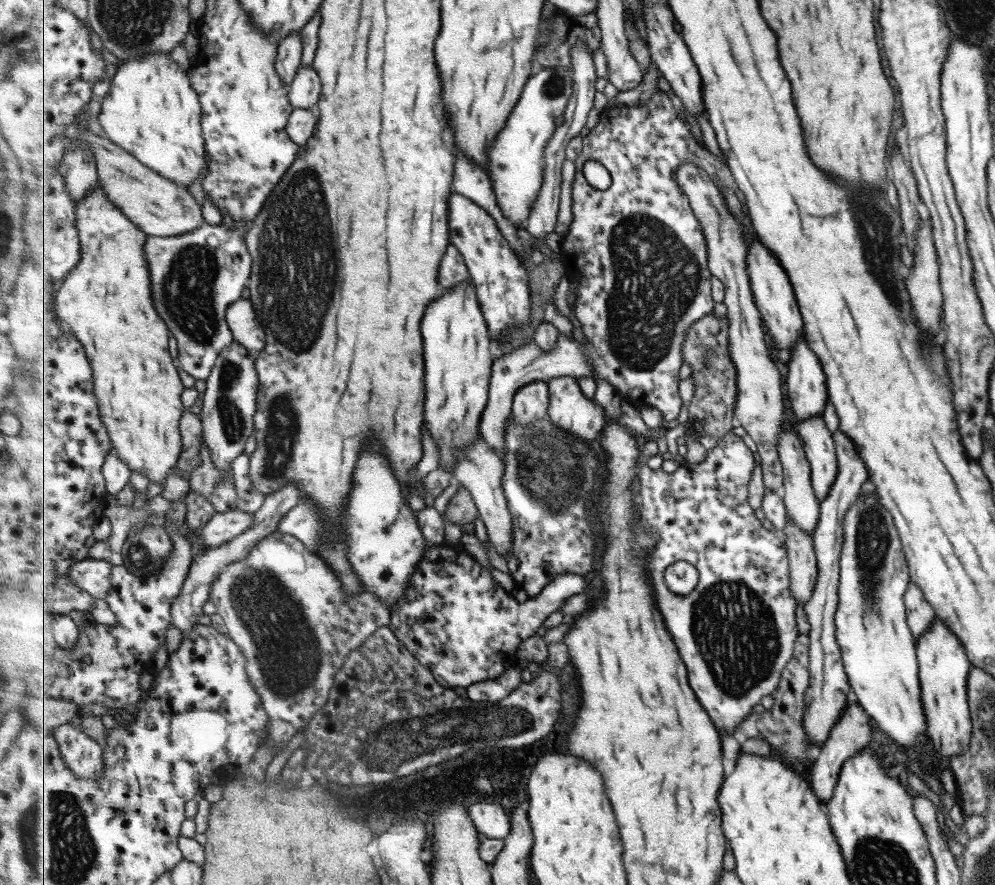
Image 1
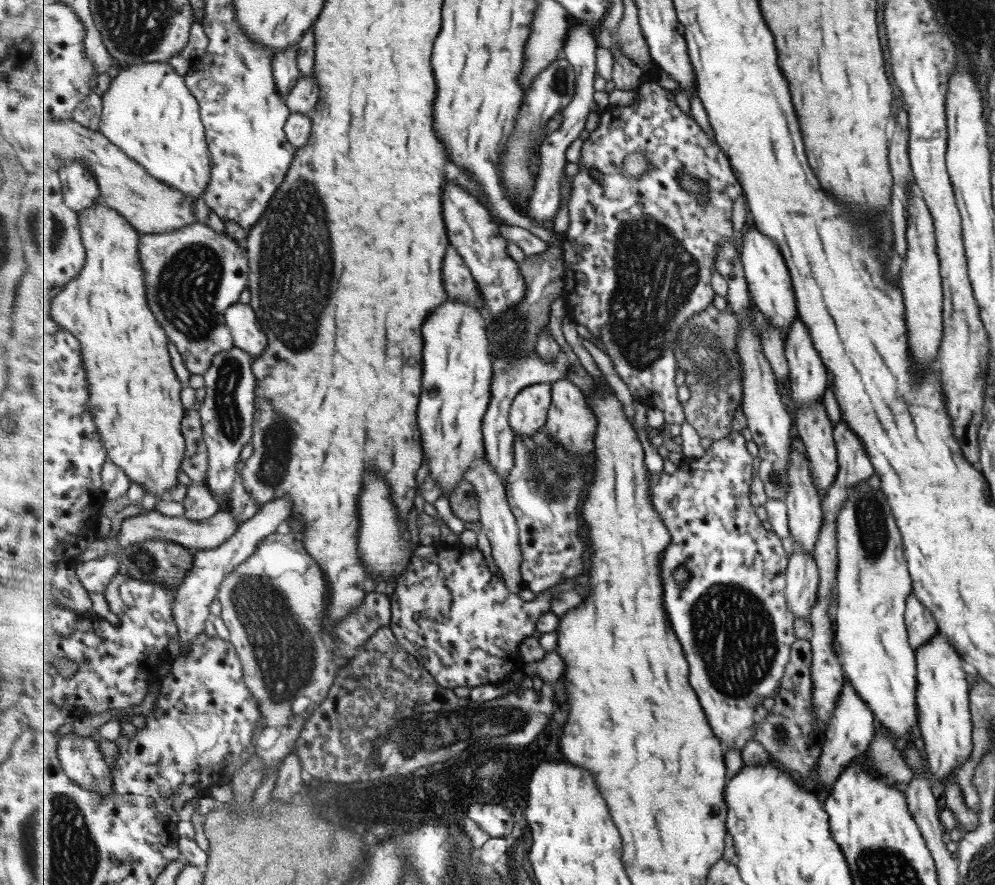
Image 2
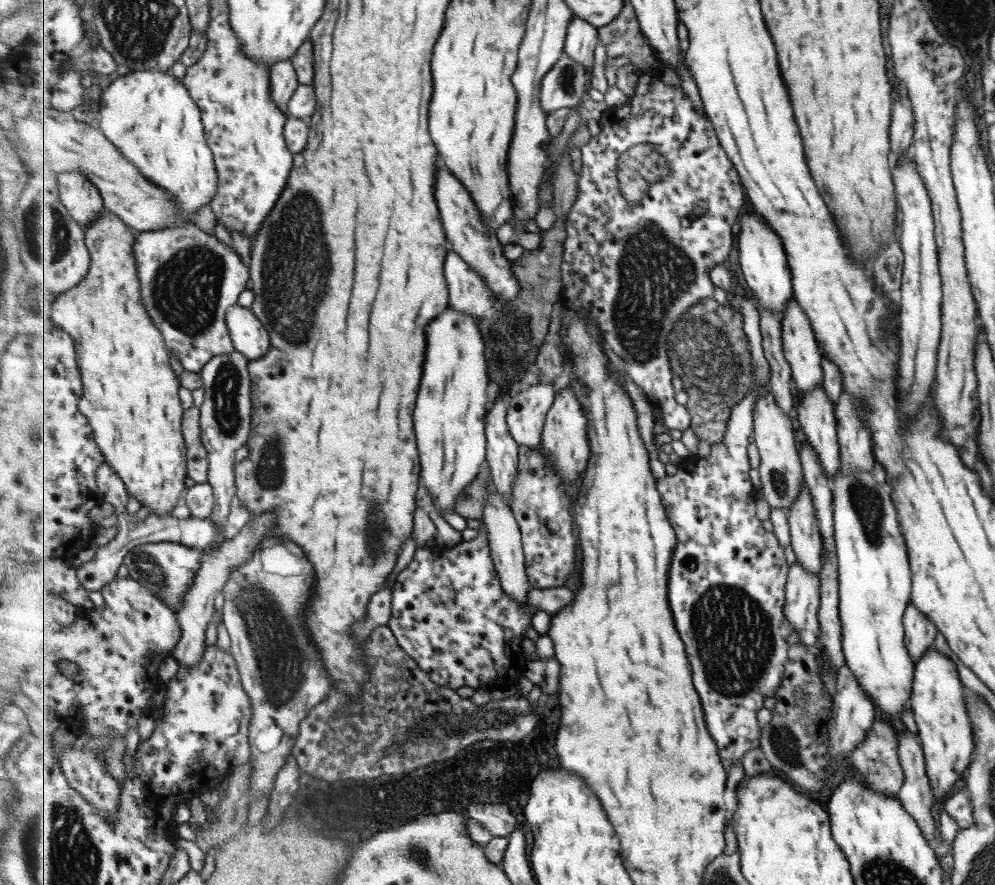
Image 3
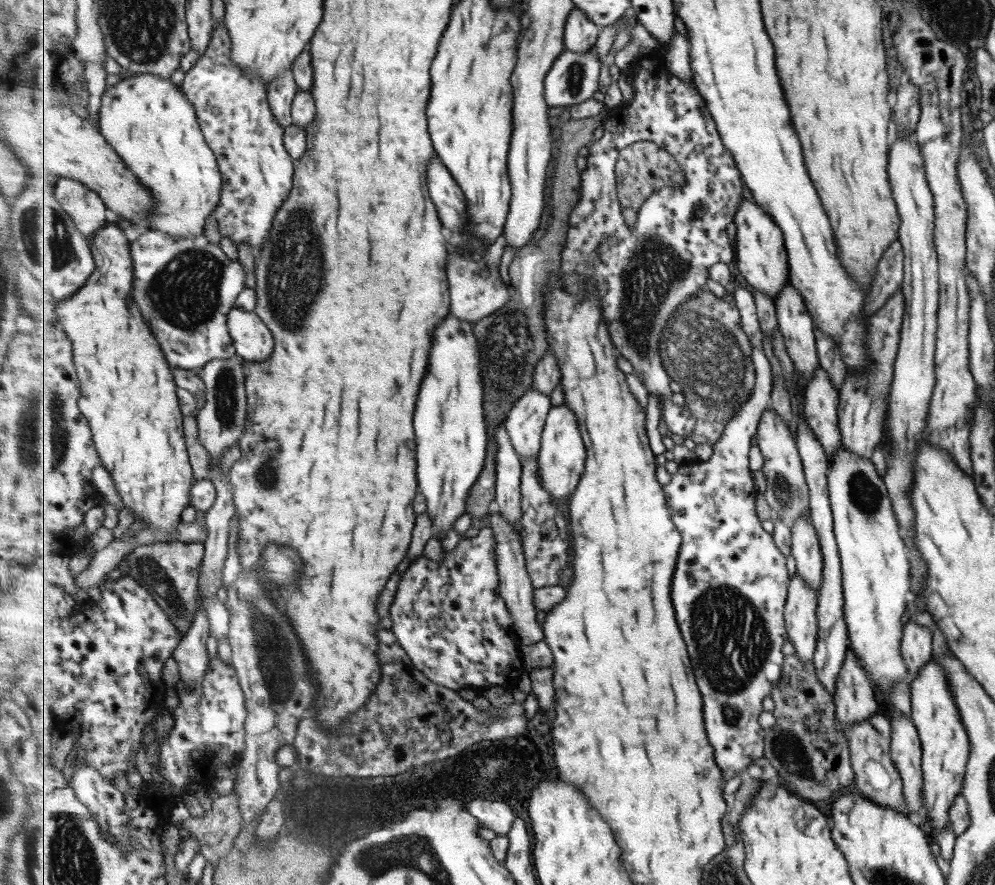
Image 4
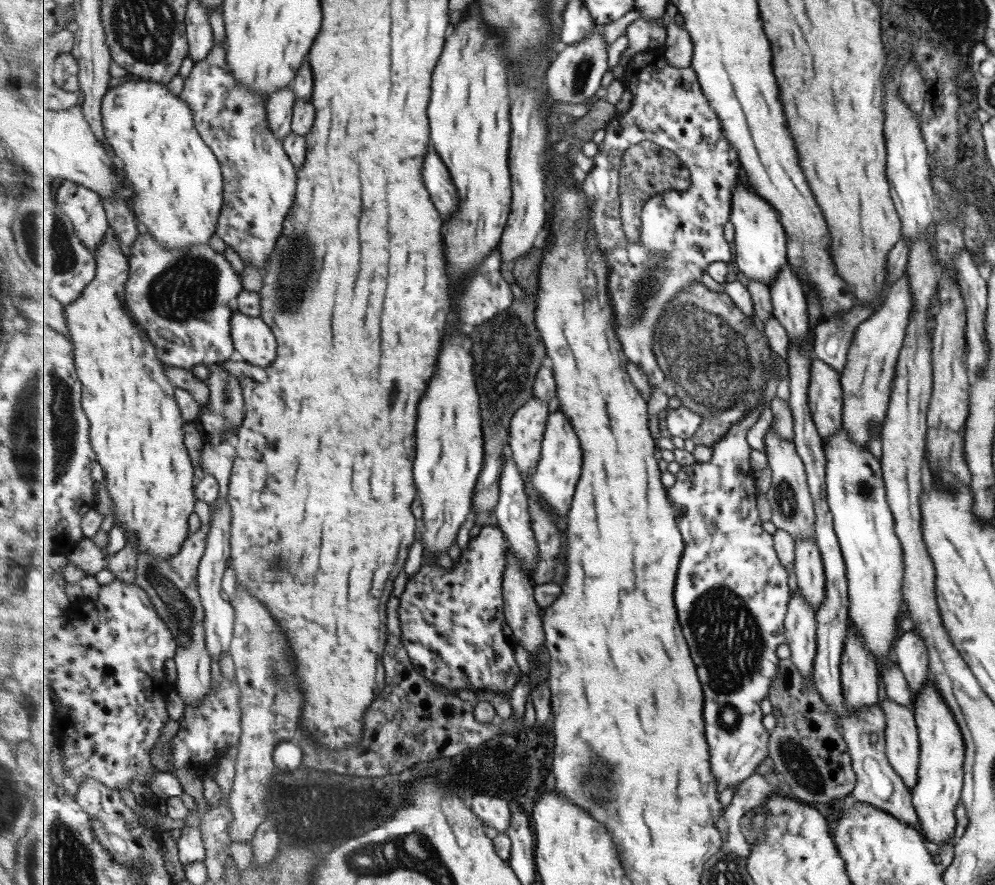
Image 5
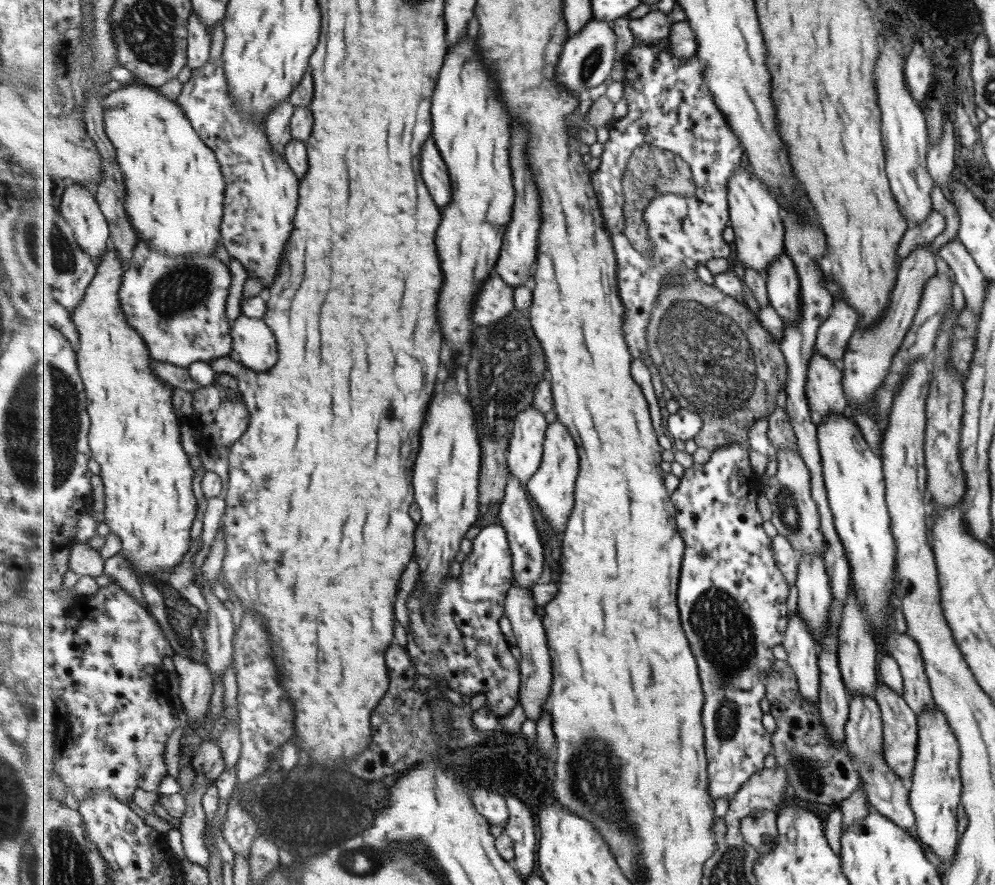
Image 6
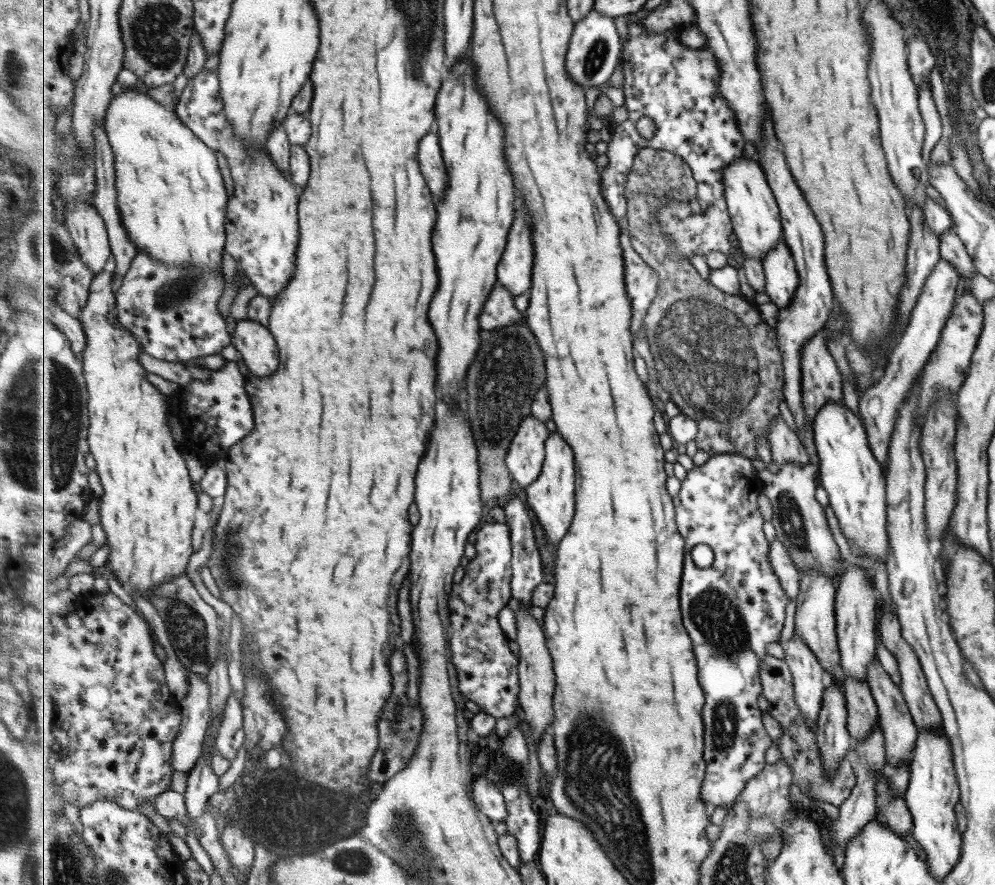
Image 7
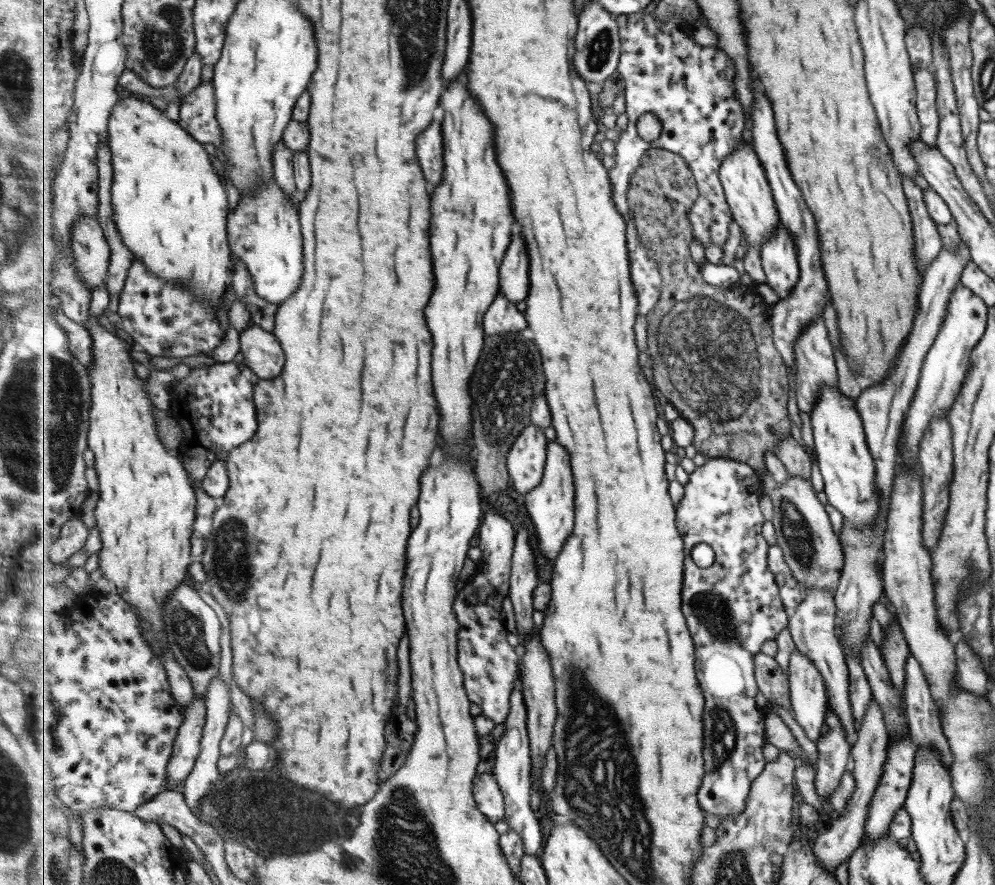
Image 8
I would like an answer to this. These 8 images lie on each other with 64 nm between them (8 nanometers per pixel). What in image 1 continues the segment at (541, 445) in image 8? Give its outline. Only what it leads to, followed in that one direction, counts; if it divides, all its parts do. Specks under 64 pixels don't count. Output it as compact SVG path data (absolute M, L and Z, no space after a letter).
M538 380L526 384L514 398L512 416L521 425L529 425L548 416L550 407L550 386L548 381Z

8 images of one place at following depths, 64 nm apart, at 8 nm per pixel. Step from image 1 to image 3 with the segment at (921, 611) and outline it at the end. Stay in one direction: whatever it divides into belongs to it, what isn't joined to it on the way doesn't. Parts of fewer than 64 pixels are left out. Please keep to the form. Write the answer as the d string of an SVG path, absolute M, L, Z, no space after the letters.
M909 602L902 613L902 627L904 630L903 643L907 649L910 660L917 662L921 655L931 646L936 636L936 627L929 618L917 610Z

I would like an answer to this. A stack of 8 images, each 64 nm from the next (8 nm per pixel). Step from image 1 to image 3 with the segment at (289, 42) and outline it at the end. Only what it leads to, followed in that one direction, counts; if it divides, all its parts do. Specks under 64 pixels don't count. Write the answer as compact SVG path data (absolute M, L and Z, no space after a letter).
M292 58L275 63L270 69L272 77L273 98L280 109L287 115L291 97L299 89L300 83L297 71L292 63Z

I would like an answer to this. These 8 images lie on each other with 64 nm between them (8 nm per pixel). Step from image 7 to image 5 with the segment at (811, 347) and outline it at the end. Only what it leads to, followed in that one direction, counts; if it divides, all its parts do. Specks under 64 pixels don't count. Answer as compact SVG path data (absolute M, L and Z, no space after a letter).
M811 360L806 394L811 422L823 439L833 436L841 428L842 390L838 372L821 360Z

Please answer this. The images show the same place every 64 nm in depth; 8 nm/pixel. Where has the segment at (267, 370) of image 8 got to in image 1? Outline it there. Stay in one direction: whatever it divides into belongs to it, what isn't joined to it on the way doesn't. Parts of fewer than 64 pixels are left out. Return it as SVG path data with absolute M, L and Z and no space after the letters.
M241 298L234 303L228 309L228 322L237 342L253 352L264 351L268 338L251 300Z

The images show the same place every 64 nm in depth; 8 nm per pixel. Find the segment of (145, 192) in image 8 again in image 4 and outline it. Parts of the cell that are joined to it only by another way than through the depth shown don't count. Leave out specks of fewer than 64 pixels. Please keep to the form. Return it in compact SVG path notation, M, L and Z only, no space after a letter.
M153 73L124 75L117 84L108 88L103 96L100 131L135 173L140 183L158 200L150 229L184 238L205 234L207 218L214 214L220 203L224 177L216 154L204 137L195 104L189 101L188 94L185 94L181 85L177 87L168 77L155 76Z

